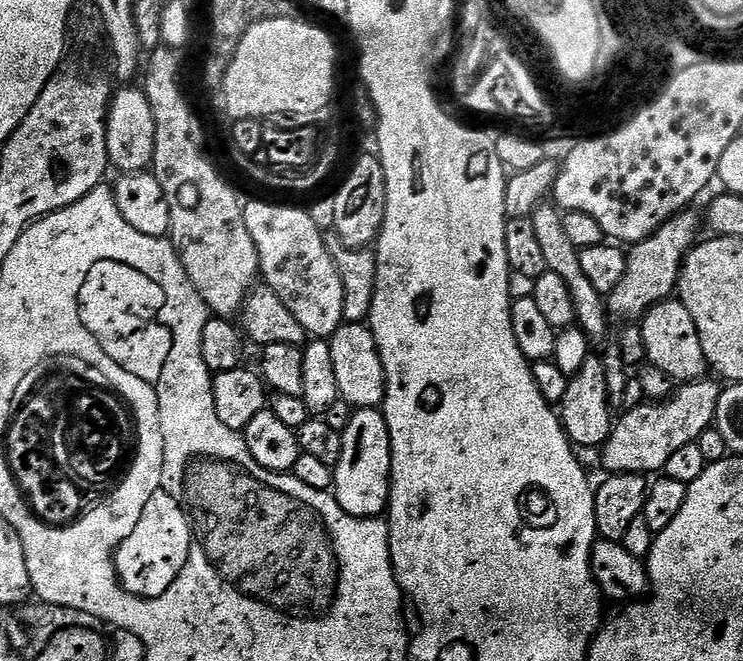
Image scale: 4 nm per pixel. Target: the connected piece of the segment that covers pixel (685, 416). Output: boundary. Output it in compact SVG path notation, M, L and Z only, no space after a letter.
M712 378L684 382L679 385L673 400L668 400L665 404L648 404L641 402L629 407L628 413L624 417L615 421L612 432L608 436L608 441L602 445L604 452L605 473L615 474L617 472L638 472L641 474L659 473L670 462L670 454L675 454L681 446L697 443L701 434L713 427L716 418L716 407L718 398L722 391L721 385L716 385L717 381Z

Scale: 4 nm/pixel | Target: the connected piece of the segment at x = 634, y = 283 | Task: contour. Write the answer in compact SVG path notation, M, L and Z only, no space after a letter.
M692 210L680 212L667 220L655 234L647 236L639 244L631 245L627 253L628 265L626 274L622 274L622 282L613 292L607 293L606 307L613 317L636 316L643 317L655 304L669 299L677 291L680 283L680 267L684 258L697 243L696 231L702 228L702 220L692 213Z

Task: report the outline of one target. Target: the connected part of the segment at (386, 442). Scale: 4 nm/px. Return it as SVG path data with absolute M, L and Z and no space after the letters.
M361 408L353 411L346 430L342 433L342 458L334 469L336 501L359 520L370 520L385 515L388 495L392 492L392 443L383 411Z

